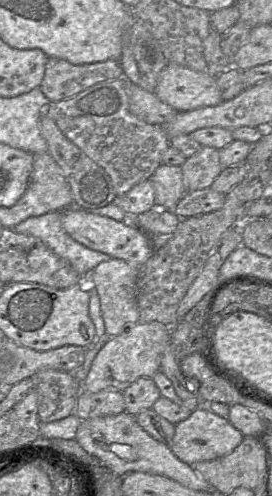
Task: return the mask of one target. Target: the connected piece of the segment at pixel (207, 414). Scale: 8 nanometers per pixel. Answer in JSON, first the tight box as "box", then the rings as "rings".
{"box":[169,406,244,465],"rings":[[[203,406],[191,412],[188,418],[175,425],[175,433],[169,445],[172,452],[183,462],[194,465],[231,453],[243,440],[244,435],[227,418],[222,418]]]}

